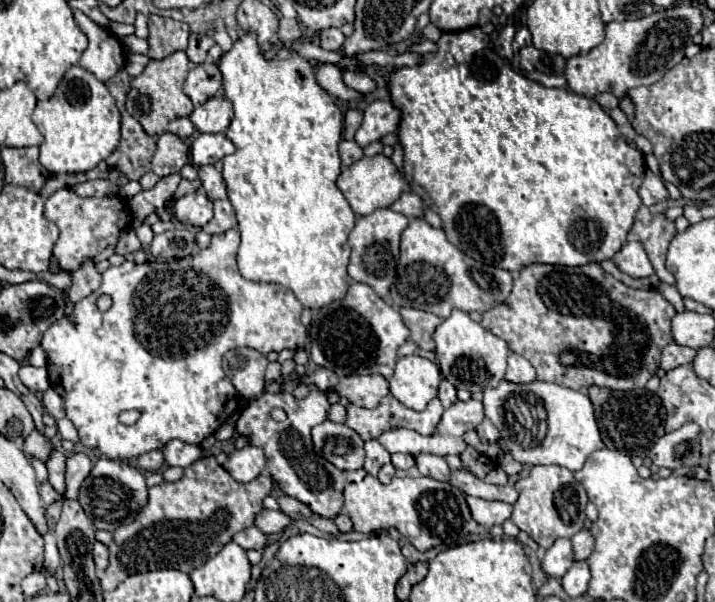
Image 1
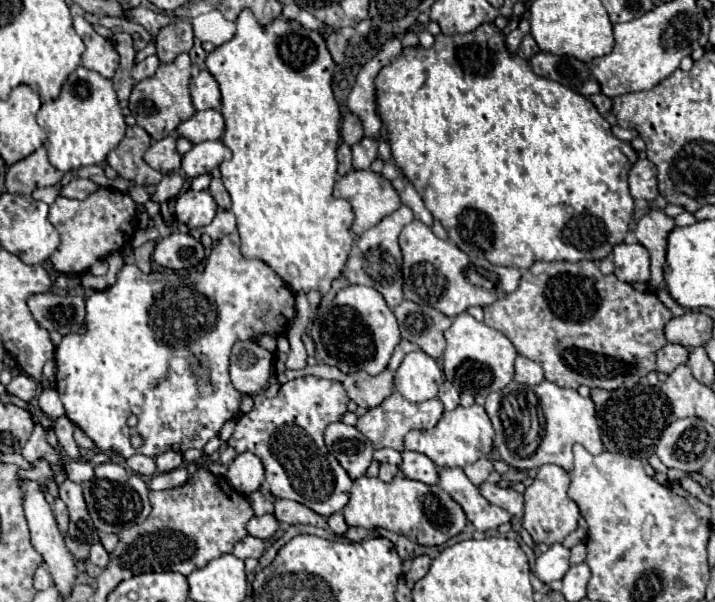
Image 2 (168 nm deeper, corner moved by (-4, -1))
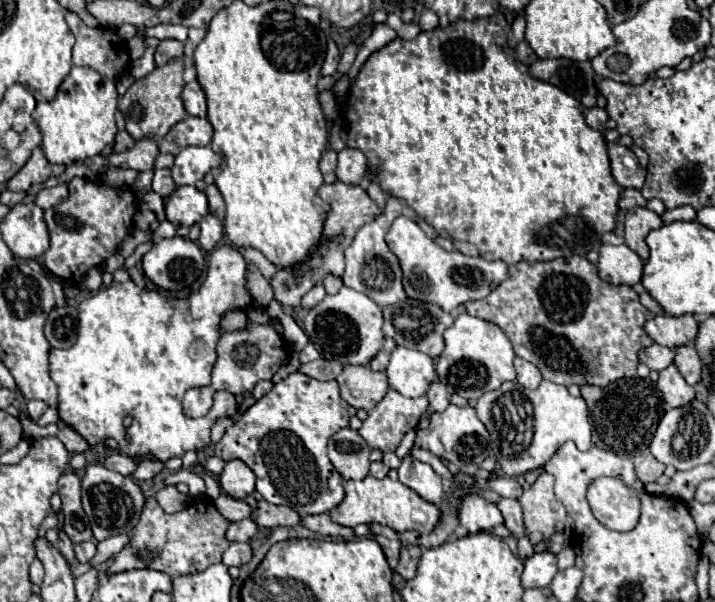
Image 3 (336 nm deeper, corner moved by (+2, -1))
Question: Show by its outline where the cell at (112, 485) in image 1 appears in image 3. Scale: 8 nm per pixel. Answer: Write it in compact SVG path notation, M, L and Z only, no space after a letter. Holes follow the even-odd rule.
M90 464L88 472L82 478L82 506L88 514L94 538L100 542L108 536L130 534L140 520L144 496L130 476L106 470L102 464Z

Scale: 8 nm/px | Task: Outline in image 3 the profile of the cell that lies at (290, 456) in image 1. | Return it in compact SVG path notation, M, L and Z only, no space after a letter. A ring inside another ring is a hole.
M302 372L290 374L286 380L256 400L222 440L214 446L214 454L224 462L242 460L256 474L256 492L270 502L294 508L300 516L330 512L344 498L344 480L326 456L330 436L350 422L348 404L342 400L338 382L320 382Z

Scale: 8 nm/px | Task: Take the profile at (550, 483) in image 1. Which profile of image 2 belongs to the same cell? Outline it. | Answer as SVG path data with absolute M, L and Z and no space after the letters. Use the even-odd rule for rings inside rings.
M544 464L538 468L534 482L526 486L522 526L530 532L534 542L544 542L552 546L556 542L562 542L570 532L578 528L578 520L582 516L578 504L568 496L568 484L570 484L570 476L566 470L554 464Z

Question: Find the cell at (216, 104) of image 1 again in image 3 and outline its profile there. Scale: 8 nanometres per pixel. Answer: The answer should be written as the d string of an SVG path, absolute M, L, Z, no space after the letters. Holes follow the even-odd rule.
M186 116L182 122L172 126L172 130L160 140L158 148L162 154L176 156L188 146L208 146L212 140L212 124L206 118Z

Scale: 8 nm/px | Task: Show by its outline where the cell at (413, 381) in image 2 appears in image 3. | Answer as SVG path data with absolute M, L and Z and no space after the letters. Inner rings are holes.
M396 346L390 354L386 368L390 386L402 396L416 398L428 392L428 386L436 380L434 360L424 352Z

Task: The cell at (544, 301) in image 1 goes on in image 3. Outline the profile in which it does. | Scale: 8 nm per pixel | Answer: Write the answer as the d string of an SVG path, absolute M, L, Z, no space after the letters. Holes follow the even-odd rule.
M584 256L556 258L550 262L518 262L510 266L508 278L482 300L470 300L464 304L466 312L498 324L510 338L514 352L532 362L546 380L570 386L570 384L594 384L608 386L610 382L636 374L638 350L652 344L652 338L644 332L644 322L652 314L640 304L638 294L630 286L614 286L600 280L598 270Z

